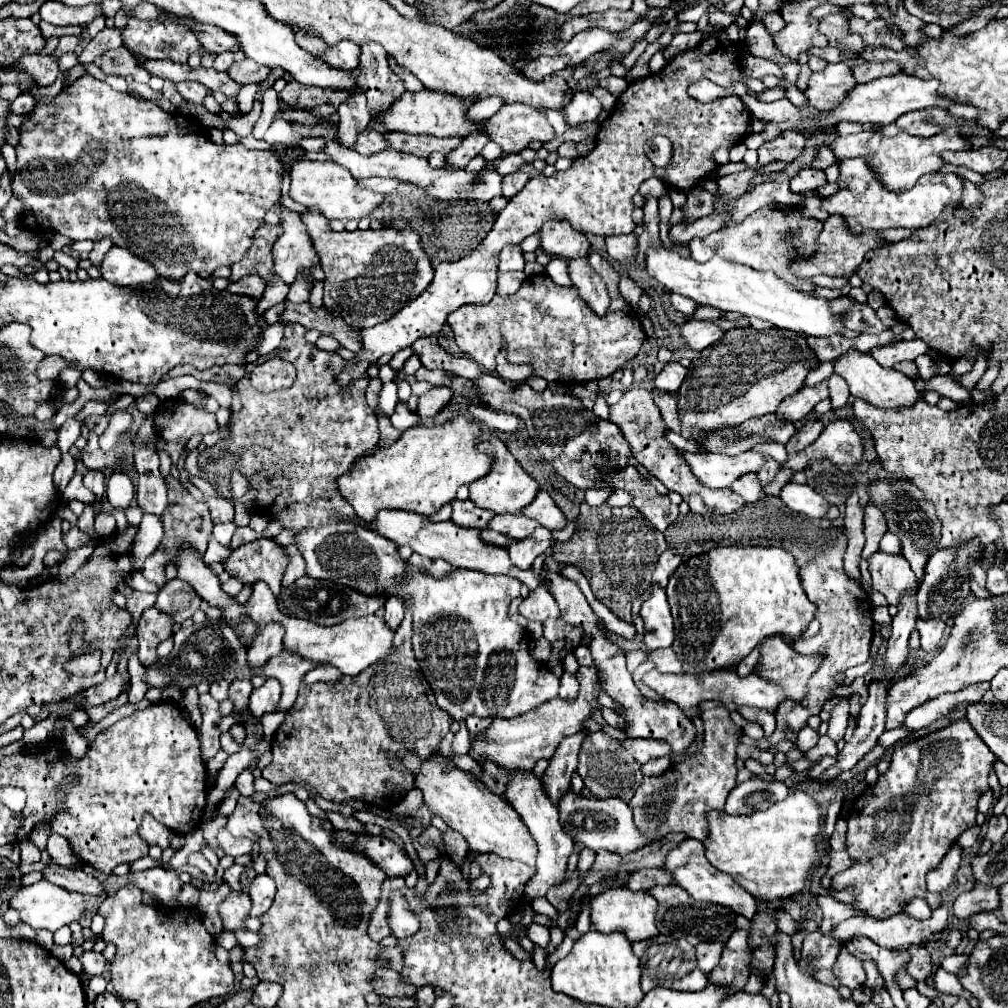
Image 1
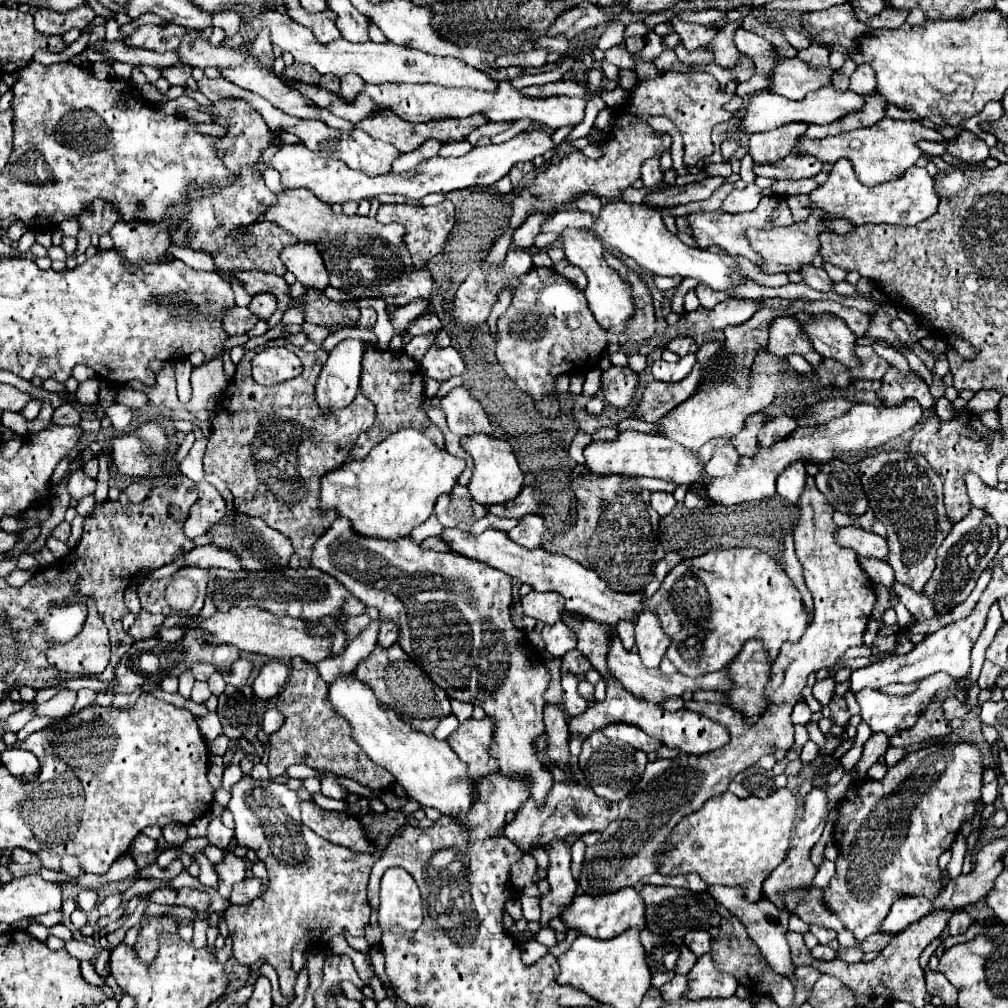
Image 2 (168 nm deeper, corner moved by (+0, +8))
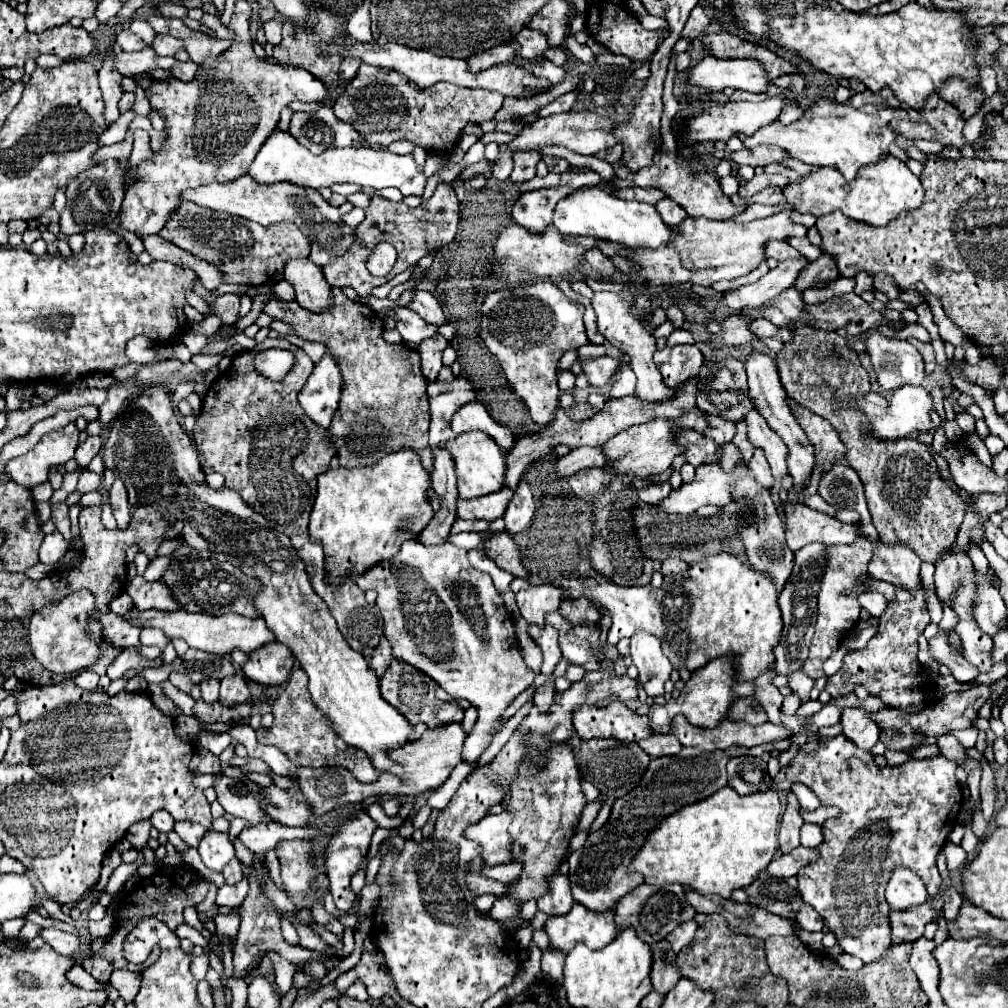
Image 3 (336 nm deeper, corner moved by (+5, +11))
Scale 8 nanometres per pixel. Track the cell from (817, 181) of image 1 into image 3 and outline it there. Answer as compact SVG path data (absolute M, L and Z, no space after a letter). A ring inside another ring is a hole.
M756 146L756 148L742 148L738 152L730 152L730 160L738 166L746 164L746 166L766 166L770 162L780 162L782 158L786 158L784 150L776 148L776 146Z

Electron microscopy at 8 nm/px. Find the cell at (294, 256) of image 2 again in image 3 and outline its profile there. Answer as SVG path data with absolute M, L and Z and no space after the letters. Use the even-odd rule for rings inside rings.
M310 258L290 260L284 268L284 280L296 290L296 302L310 312L324 312L332 306L332 286L324 280L322 270Z

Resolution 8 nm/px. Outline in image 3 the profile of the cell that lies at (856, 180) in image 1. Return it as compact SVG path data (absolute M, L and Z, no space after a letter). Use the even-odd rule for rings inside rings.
M884 154L880 162L860 168L860 174L856 174L852 182L846 182L842 174L834 168L820 168L800 178L800 182L788 184L782 194L792 208L796 208L798 212L808 212L816 218L840 210L844 216L854 218L858 222L886 226L890 220L898 218L902 210L918 208L924 198L924 188L920 184L920 178L914 176L902 160L892 154Z

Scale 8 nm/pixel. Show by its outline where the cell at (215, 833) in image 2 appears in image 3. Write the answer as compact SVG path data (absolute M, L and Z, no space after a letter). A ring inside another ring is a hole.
M176 822L174 832L184 840L186 846L198 848L198 842L204 836L204 832L208 832L208 828L200 826L200 824L194 824L194 822Z

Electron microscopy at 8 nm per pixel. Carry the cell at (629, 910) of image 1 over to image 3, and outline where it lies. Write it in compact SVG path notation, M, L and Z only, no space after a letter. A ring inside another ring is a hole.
M574 904L564 916L550 916L544 924L544 932L550 938L552 948L568 954L576 942L586 944L592 950L600 950L618 936L614 912L592 912L582 904Z

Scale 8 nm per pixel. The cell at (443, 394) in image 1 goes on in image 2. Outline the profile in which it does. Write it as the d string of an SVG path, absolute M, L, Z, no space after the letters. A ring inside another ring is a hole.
M455 387L445 397L441 397L439 409L445 413L449 429L459 437L475 433L493 433L483 407L467 393L465 387Z

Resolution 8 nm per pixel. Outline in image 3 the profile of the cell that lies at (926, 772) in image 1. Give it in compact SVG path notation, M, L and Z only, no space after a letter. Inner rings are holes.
M842 734L834 738L822 736L818 738L818 744L820 748L816 754L798 752L792 758L792 762L786 766L786 778L788 782L806 784L824 806L838 806L842 812L836 820L826 820L822 824L824 840L818 846L818 858L798 872L798 888L802 900L824 918L826 926L830 926L830 932L834 932L840 948L868 964L876 962L876 958L882 958L888 946L892 946L888 926L890 906L884 898L884 888L890 880L892 866L910 866L910 870L914 870L924 880L930 896L936 896L940 890L942 878L936 868L936 856L956 826L964 800L956 780L958 764L946 760L940 754L926 760L908 760L900 766L878 768L870 752L856 748L856 744Z

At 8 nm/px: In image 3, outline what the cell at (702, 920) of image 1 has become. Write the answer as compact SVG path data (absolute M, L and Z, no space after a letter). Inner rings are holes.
M640 884L632 894L626 894L614 908L618 930L624 928L634 928L636 934L646 942L646 944L656 944L664 940L680 922L694 920L696 912L694 908L686 902L686 892L678 884L670 886L650 886L650 884Z

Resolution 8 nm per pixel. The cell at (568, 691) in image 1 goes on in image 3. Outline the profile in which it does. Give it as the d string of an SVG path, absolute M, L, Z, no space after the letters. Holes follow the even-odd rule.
M622 702L608 706L582 706L574 712L574 728L580 740L616 738L620 742L638 742L652 736L646 716L638 716Z

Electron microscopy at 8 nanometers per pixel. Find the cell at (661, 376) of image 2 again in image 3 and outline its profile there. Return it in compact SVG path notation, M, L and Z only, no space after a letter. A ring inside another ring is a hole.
M696 344L692 346L674 346L664 348L654 354L654 362L660 368L664 382L672 388L680 388L690 378L698 376L704 356Z

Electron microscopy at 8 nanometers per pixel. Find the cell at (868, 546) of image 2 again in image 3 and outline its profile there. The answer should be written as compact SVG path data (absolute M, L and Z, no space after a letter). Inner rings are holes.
M782 502L782 508L786 514L786 542L792 552L800 550L810 542L822 542L832 546L852 544L858 538L854 524L842 524L830 514L810 510L804 504L788 506L788 502Z

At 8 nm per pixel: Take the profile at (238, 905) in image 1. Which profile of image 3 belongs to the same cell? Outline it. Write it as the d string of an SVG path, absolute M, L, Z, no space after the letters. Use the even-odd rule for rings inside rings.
M208 830L208 834L204 834L198 846L198 852L202 862L216 872L222 872L222 868L234 858L234 846L228 834L222 834L216 830Z

